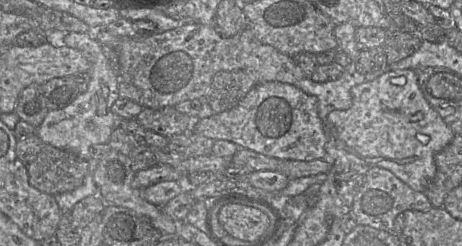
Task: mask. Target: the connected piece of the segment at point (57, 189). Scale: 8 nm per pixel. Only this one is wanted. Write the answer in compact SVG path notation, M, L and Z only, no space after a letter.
M43 144L35 160L27 165L28 181L39 191L54 196L80 187L88 167L88 160L77 154Z

